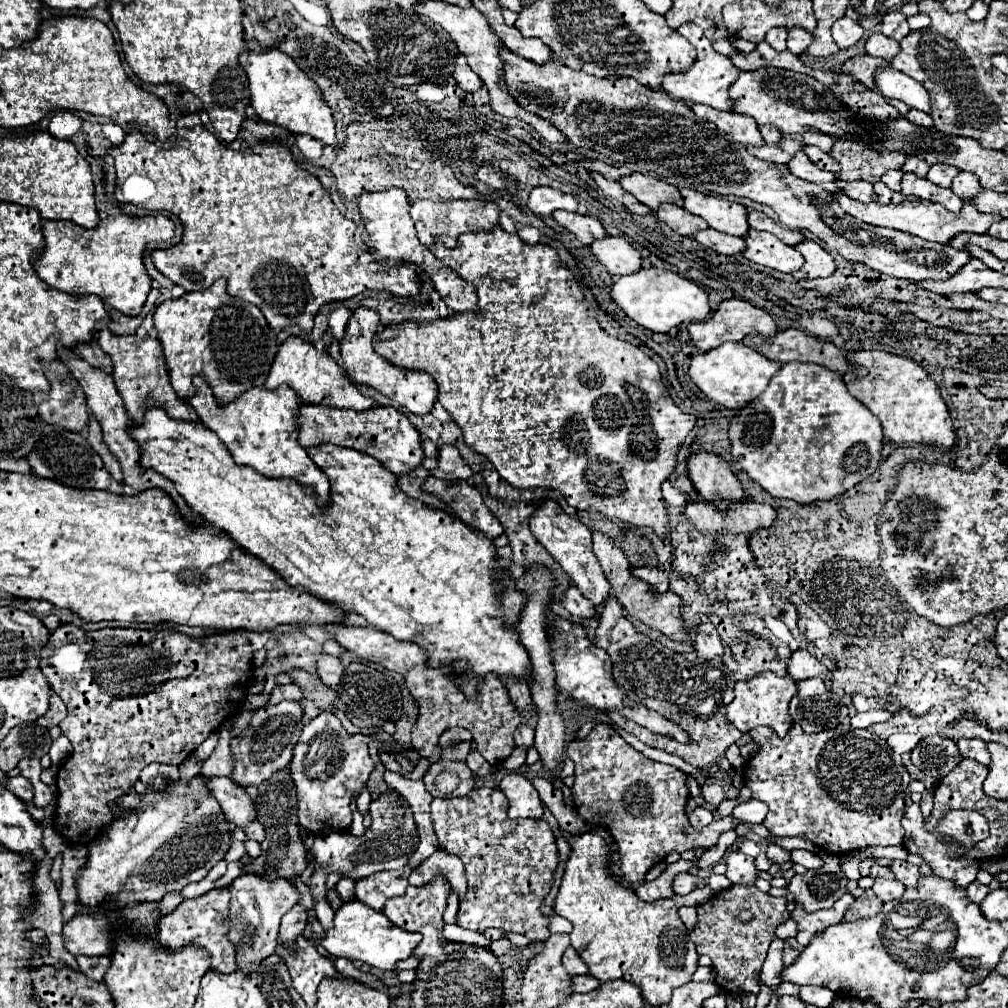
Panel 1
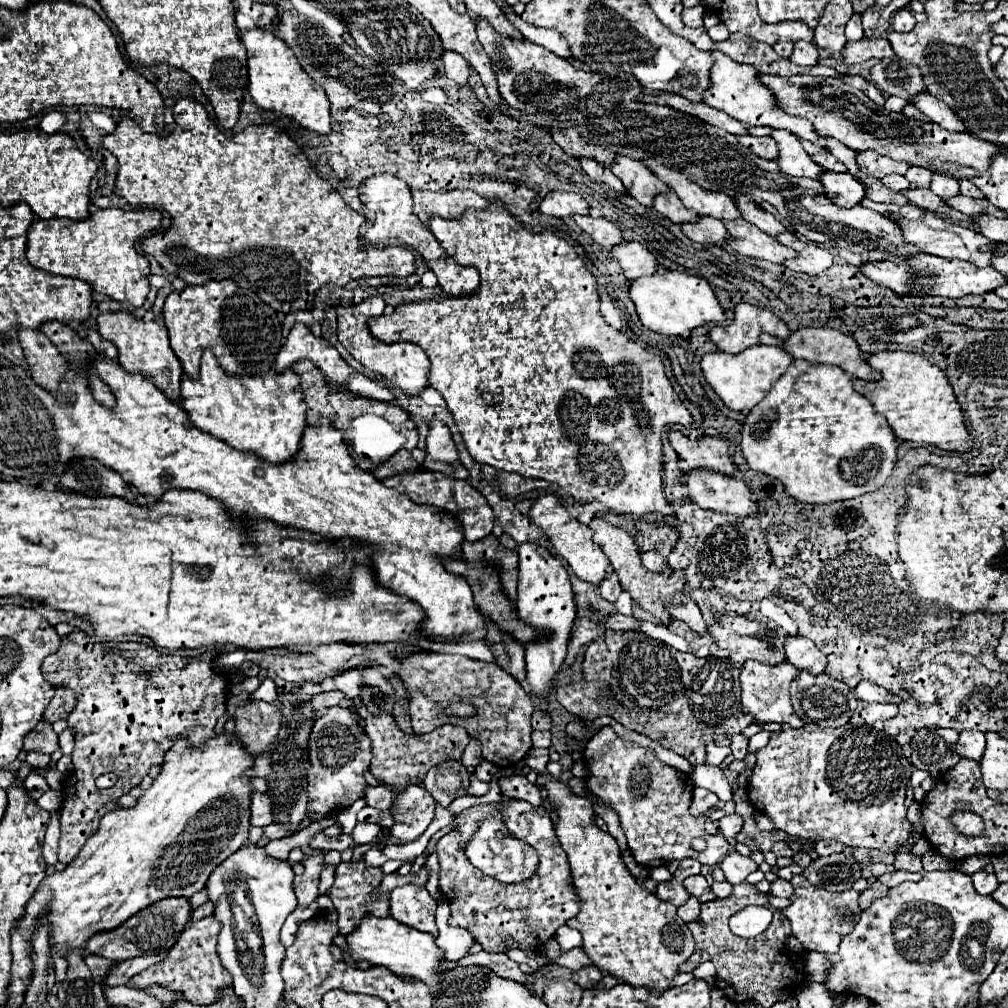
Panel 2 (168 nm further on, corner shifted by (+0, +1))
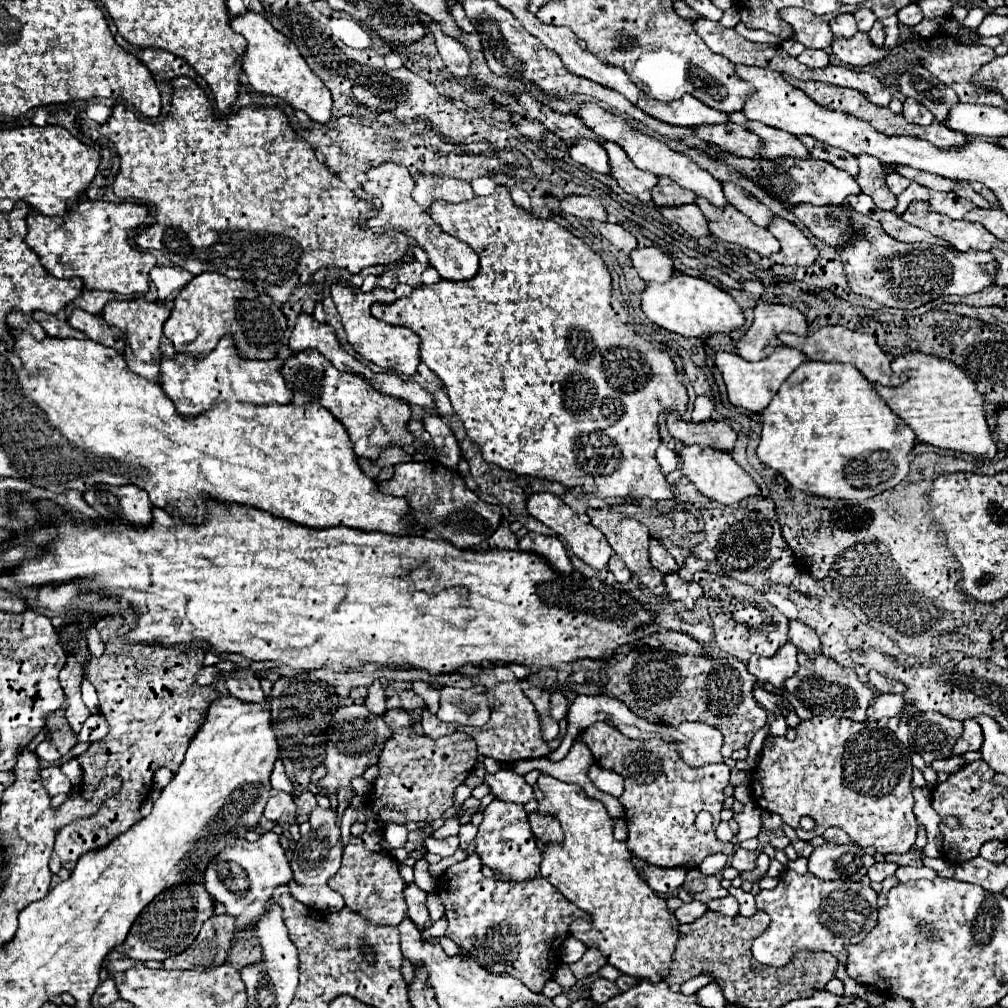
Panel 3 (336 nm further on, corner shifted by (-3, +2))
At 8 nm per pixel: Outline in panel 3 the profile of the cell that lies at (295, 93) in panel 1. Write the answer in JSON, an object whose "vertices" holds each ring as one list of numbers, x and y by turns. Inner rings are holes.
{"vertices":[[245,12,231,18,231,28,247,40,247,50,243,58,243,72,249,78,249,84,255,92,271,94,285,100,291,108,305,112,311,120,327,124,331,120,331,92,327,86,311,72,297,46,277,32,269,20,257,12]]}

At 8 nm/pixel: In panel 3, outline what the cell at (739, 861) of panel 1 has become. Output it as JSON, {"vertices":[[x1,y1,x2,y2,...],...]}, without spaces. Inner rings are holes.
{"vertices":[[737,848,731,856,731,866,739,872,751,872,755,868,755,860,757,860,757,852,747,852,743,848]]}

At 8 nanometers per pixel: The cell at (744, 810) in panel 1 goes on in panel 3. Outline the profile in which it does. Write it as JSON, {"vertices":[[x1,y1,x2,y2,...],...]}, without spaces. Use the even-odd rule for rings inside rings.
{"vertices":[[747,802,743,806,743,812,733,816,739,824,739,832,737,832,737,840,749,840,755,838,761,832,761,808,755,802]]}

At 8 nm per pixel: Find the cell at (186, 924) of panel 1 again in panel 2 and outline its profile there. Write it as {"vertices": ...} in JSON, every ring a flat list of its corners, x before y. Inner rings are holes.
{"vertices":[[206,917,204,921,190,921,180,935,180,941,168,951,166,959,158,965,148,967,144,973,132,977,134,989,146,989,148,985,160,985,164,989,172,989,182,993,182,997,194,1005,210,1005,220,997,220,989,232,985,232,975,222,967,220,957,216,953,220,923,216,917]]}

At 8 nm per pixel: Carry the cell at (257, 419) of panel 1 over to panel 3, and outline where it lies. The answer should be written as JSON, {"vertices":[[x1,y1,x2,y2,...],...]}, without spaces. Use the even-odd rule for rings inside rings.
{"vertices":[[223,336,213,352,201,358,189,358,185,354,175,354,175,358,161,360,161,378,159,384,163,392,173,400,177,412,181,416,199,416,211,410,217,402,225,402,227,398,235,398,239,402,251,404,287,404,293,394,285,384,281,374,283,360,243,360,237,356,231,336]]}

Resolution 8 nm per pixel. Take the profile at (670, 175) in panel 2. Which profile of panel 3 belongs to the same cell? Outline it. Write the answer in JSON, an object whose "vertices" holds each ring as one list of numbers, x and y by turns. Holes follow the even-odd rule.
{"vertices":[[593,102,581,106,579,118,581,118,581,120,587,124,587,128,591,128,599,138,619,144,619,146,627,152,627,156,633,160,633,164,635,164,637,168,647,170,647,172,653,172,653,174,657,174,657,176,667,176,667,178,671,178,671,180,677,182,681,188,691,190,691,192,695,192,695,194,701,196,701,198,707,198,715,208,725,208,725,206,727,206,727,198,725,198,725,194,723,194,721,182,715,180,709,172,701,170,701,168,699,168,693,160,689,160,687,156,671,150,667,144,663,144,663,142,659,142,659,140,655,140,655,138,651,138,651,136,647,136,647,134,637,132,637,130,631,128,623,118,617,118,617,116,605,112,603,108,599,108,599,106,593,104]]}

